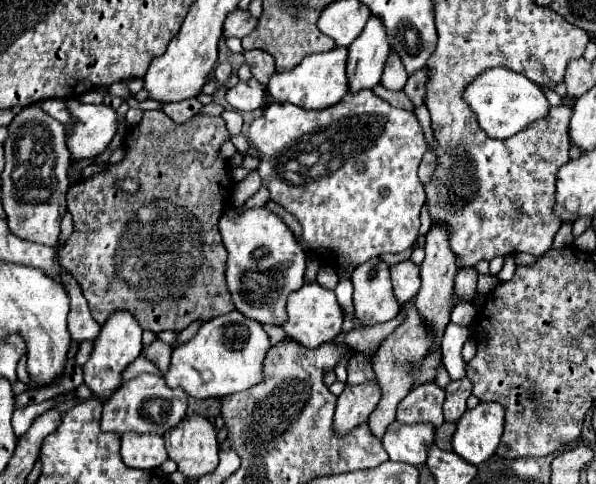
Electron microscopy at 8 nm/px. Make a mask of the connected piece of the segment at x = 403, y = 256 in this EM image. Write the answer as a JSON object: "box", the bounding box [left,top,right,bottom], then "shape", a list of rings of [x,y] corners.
{"box":[379,248,413,268],"shape":[[[409,248],[406,251],[403,251],[402,253],[386,253],[384,255],[380,255],[379,257],[391,268],[392,266],[396,265],[396,263],[400,263],[402,261],[405,261],[406,259],[409,259],[411,257],[412,251],[413,249]]]}

